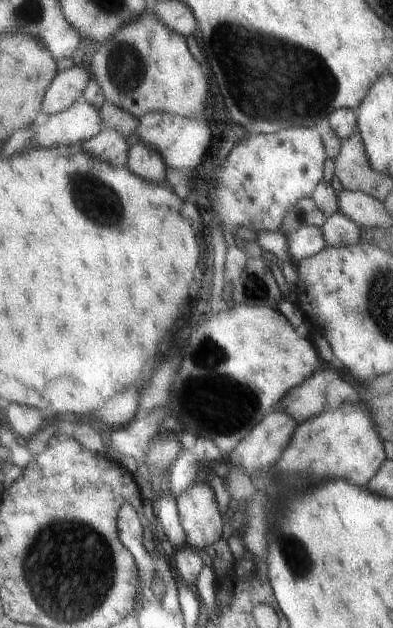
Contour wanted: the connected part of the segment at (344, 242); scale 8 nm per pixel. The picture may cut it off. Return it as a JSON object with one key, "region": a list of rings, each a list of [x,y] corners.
{"region":[[[340,210],[332,219],[327,219],[323,230],[330,248],[358,245],[363,240],[362,235],[364,235],[362,225],[358,225],[356,221],[346,217]]]}

